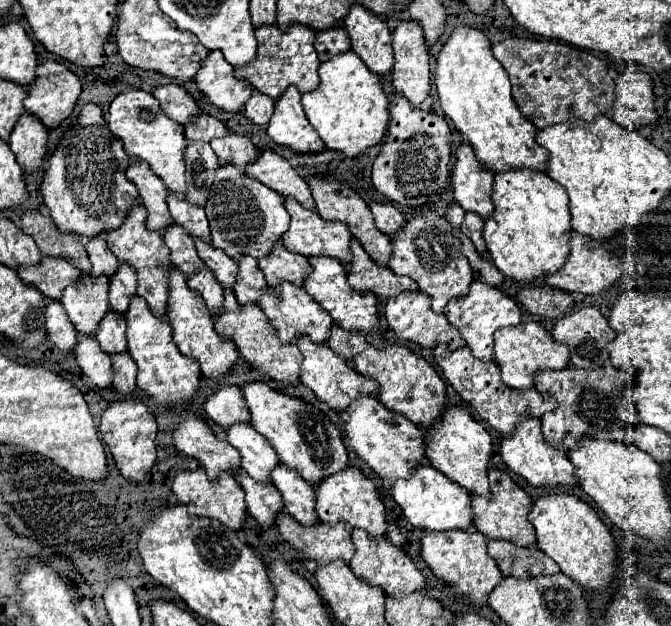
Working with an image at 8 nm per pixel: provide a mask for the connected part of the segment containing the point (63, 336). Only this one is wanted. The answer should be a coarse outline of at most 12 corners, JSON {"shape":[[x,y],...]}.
{"shape":[[46,299],[46,331],[60,351],[72,351],[78,333],[62,303]]}

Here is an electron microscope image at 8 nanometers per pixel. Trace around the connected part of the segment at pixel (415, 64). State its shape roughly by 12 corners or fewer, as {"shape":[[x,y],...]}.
{"shape":[[402,19],[392,33],[398,93],[420,105],[430,93],[422,25]]}

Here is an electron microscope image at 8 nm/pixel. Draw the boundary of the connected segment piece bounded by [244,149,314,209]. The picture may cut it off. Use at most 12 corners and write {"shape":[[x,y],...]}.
{"shape":[[272,149],[258,151],[258,159],[244,173],[294,197],[314,209],[308,183],[288,159]]}

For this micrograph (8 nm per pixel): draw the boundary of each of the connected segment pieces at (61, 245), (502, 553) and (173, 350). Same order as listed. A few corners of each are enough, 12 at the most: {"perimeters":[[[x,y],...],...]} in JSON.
{"perimeters":[[[38,209],[22,211],[20,227],[42,255],[64,257],[80,271],[90,261],[80,237],[62,233]],[[488,541],[502,575],[536,577],[560,567],[540,549]],[[134,295],[126,317],[138,387],[160,405],[198,389],[200,365]]]}

